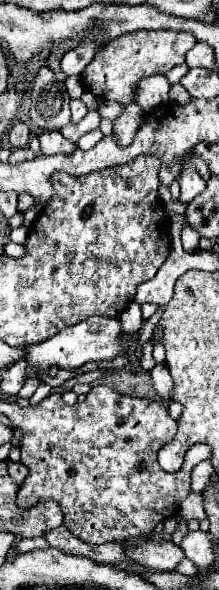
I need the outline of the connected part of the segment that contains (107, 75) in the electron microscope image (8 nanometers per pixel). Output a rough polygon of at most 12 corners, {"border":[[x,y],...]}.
{"border":[[124,33],[82,73],[98,99],[134,101],[140,79],[182,65],[192,33]]}

